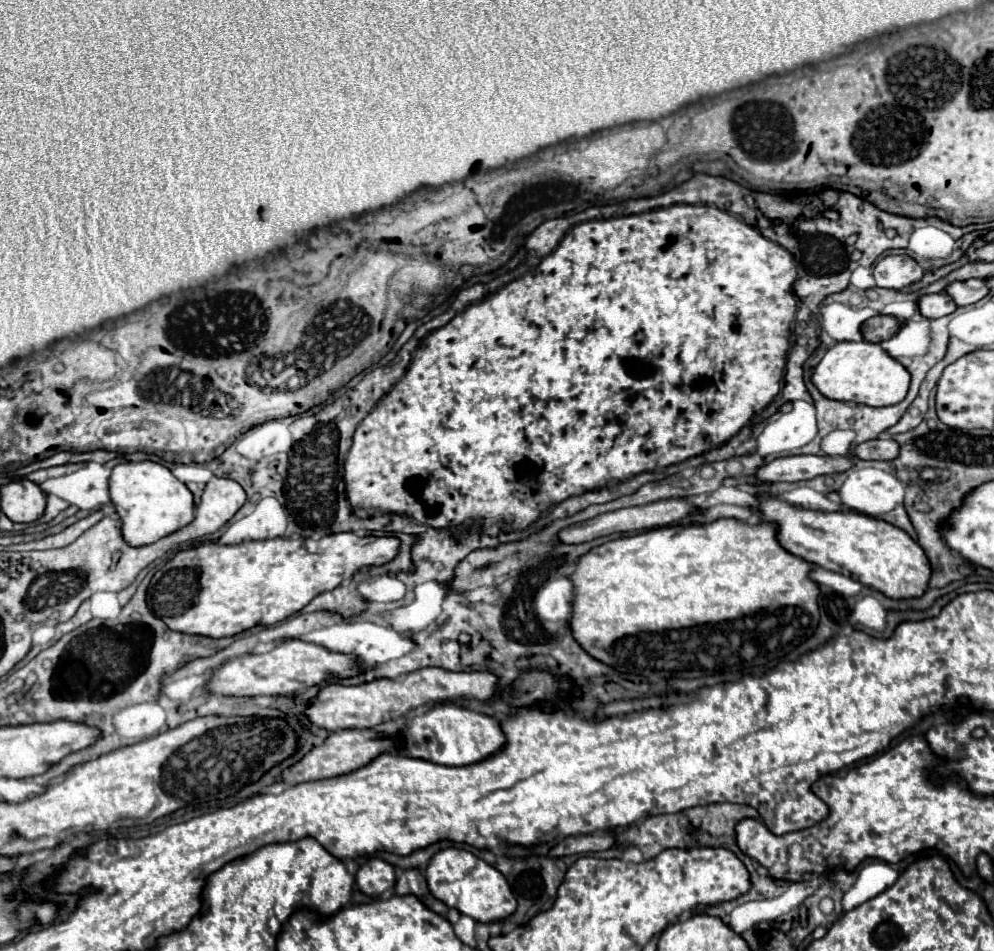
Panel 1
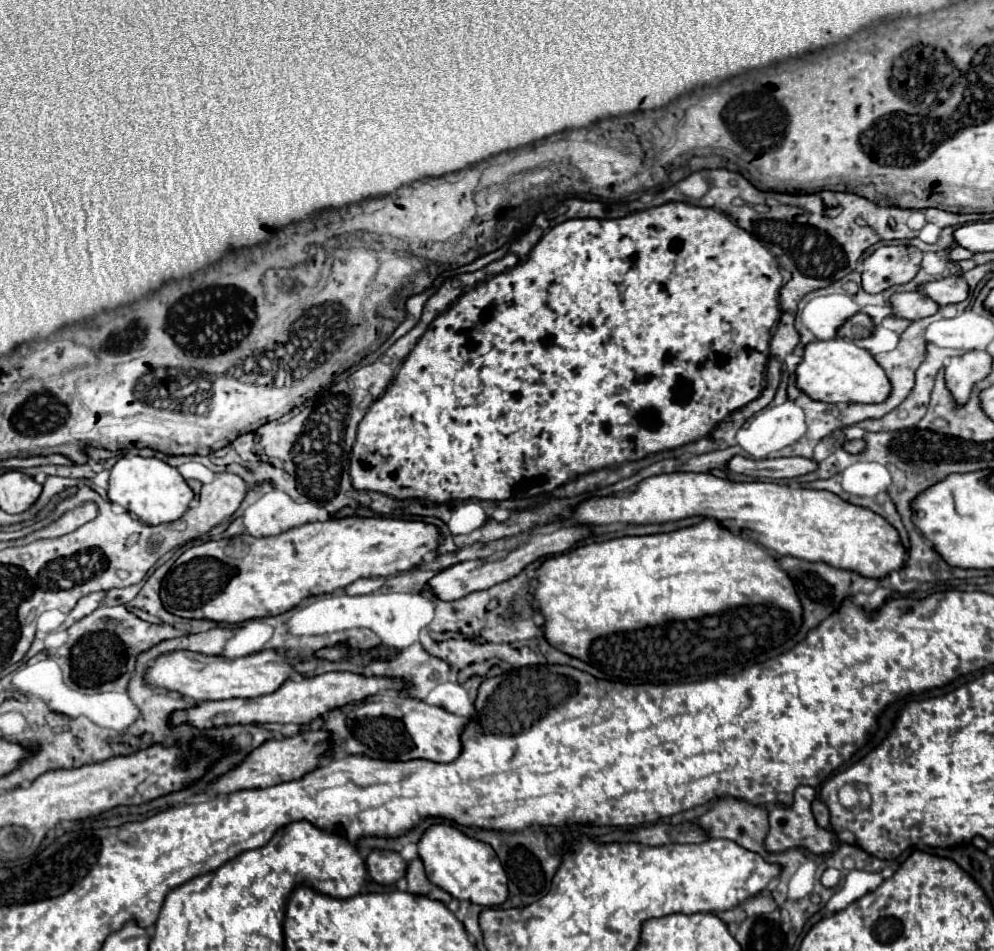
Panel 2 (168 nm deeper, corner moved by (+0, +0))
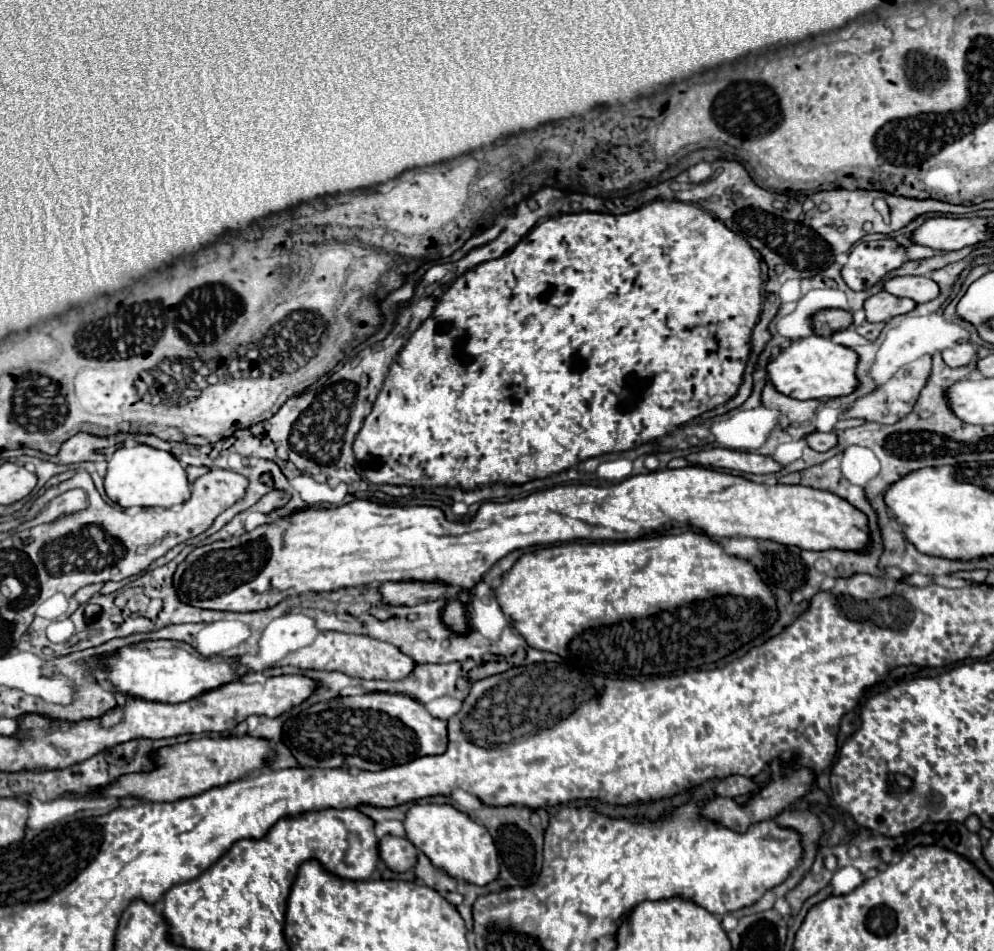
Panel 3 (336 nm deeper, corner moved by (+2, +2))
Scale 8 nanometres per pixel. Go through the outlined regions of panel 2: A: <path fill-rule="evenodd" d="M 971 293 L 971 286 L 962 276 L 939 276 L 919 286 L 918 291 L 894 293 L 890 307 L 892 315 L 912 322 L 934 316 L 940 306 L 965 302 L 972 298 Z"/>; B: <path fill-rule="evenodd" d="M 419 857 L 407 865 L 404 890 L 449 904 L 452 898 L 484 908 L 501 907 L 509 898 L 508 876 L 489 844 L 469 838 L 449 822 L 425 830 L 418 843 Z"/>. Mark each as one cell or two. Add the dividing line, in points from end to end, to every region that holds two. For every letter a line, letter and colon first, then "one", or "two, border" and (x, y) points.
A: two, border (917, 291), (926, 293), (939, 306)
B: two, border (419, 856), (426, 877), (452, 897)

